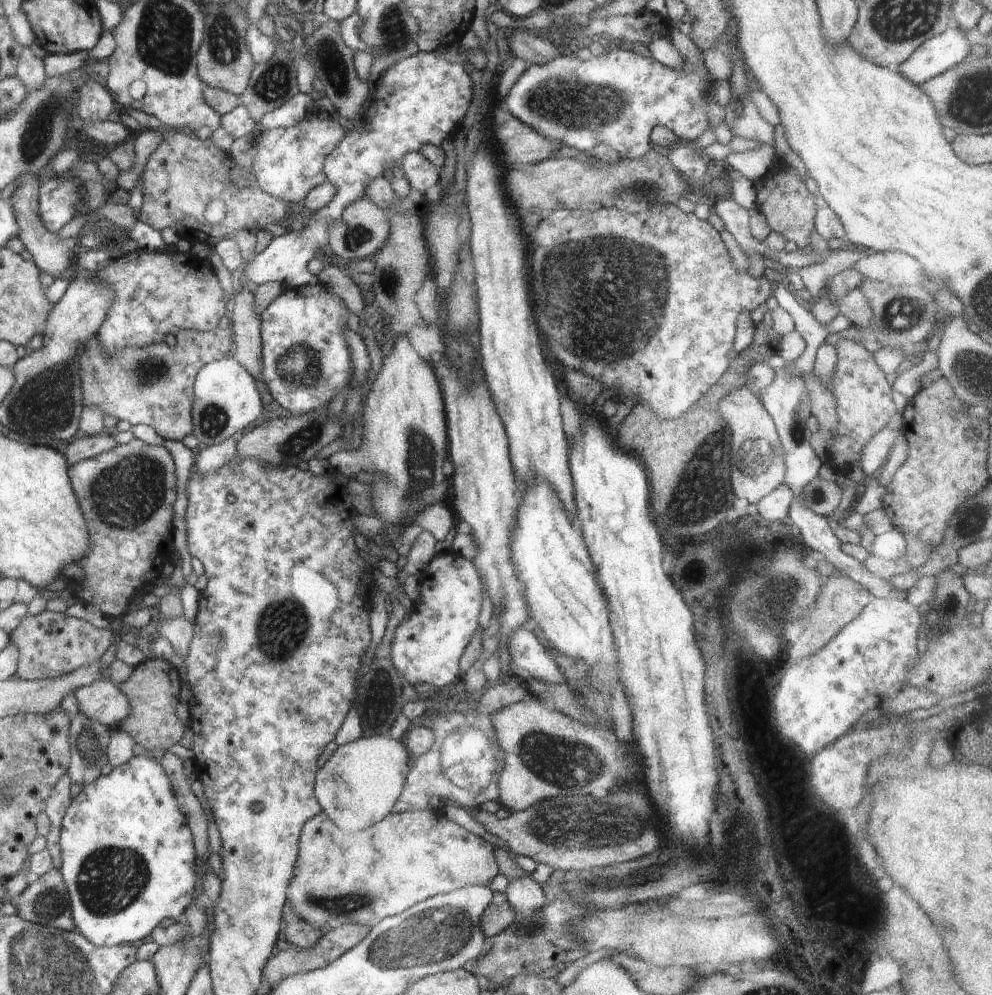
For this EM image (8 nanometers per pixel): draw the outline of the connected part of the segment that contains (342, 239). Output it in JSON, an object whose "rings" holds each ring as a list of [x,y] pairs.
{"rings":[[[362,198],[345,208],[341,221],[333,223],[329,230],[329,243],[332,254],[352,262],[360,259],[372,259],[379,248],[386,243],[389,235],[389,218],[387,212],[376,206],[368,198]]]}

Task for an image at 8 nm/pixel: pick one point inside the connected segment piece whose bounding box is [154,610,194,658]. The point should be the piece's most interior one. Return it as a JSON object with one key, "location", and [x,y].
{"location":[179,630]}

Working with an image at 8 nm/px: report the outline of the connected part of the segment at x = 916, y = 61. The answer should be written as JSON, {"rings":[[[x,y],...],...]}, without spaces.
{"rings":[[[951,17],[946,30],[920,44],[912,56],[898,67],[898,72],[910,82],[922,84],[963,63],[970,49],[966,33]]]}

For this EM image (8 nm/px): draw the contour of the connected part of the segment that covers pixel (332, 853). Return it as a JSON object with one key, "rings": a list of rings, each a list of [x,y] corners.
{"rings":[[[425,808],[422,811],[406,811],[404,814],[390,812],[380,822],[357,833],[345,833],[330,820],[330,817],[326,813],[320,812],[314,816],[314,818],[307,820],[306,824],[304,824],[298,846],[298,856],[294,874],[287,888],[287,900],[289,905],[293,908],[293,912],[296,913],[298,917],[317,929],[319,929],[320,926],[324,926],[324,924],[327,924],[333,929],[348,923],[366,925],[372,928],[385,918],[404,912],[407,908],[427,898],[448,894],[453,890],[472,885],[484,885],[488,887],[492,879],[498,874],[498,866],[496,865],[493,854],[494,846],[487,843],[483,838],[468,832],[456,823],[446,819],[442,811],[426,810]]]}

